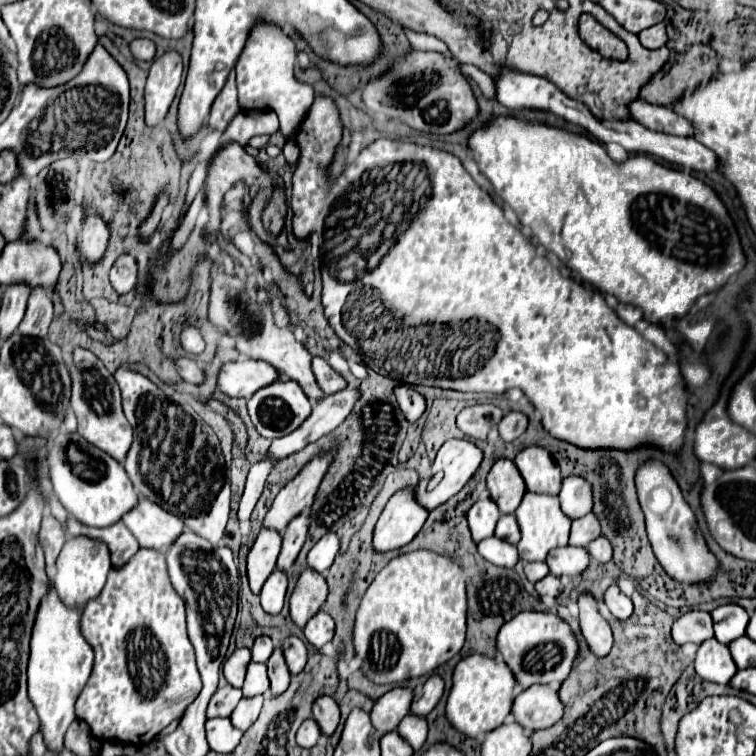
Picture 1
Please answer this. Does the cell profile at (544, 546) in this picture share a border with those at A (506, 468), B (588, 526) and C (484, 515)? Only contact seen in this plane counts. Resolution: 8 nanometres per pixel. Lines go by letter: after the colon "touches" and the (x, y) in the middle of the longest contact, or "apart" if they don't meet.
A: touches (519, 503)
B: touches (569, 532)
C: apart

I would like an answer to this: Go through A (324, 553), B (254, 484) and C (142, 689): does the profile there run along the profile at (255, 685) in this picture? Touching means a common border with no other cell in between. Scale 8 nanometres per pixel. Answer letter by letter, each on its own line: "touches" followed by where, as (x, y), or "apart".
A: apart
B: apart
C: apart

